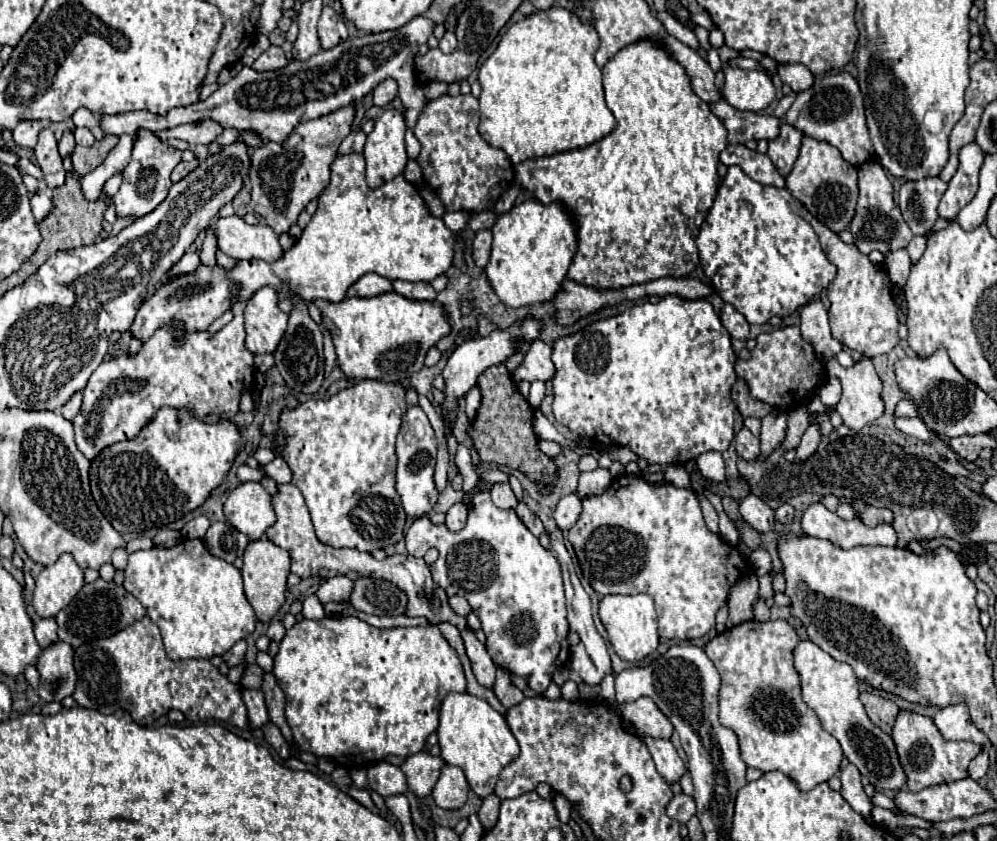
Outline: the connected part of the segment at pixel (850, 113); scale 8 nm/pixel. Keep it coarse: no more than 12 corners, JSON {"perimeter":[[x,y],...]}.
{"perimeter":[[847,71],[797,93],[785,121],[837,147],[875,161],[863,97]]}

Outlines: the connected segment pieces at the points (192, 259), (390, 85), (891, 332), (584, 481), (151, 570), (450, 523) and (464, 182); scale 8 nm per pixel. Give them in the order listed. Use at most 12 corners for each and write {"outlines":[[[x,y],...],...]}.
{"outlines":[[[185,253],[179,263],[167,273],[173,277],[195,273],[199,267],[197,253]],[[381,81],[373,91],[377,107],[397,97],[397,81]],[[805,207],[837,277],[827,287],[833,337],[865,357],[899,343],[883,267]],[[609,469],[581,473],[577,495],[601,495],[611,483]],[[201,539],[129,555],[123,587],[171,659],[255,631],[241,571]],[[455,503],[445,525],[459,531],[467,521],[467,505]],[[441,95],[413,129],[445,211],[485,211],[513,185],[477,131],[473,95]]]}

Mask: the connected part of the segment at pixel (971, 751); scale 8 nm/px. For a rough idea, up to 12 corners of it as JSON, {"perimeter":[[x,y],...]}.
{"perimeter":[[899,713],[891,737],[907,791],[969,777],[973,741],[945,741],[929,717]]}

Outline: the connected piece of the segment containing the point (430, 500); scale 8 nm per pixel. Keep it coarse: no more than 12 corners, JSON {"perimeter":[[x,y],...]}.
{"perimeter":[[419,405],[397,435],[397,493],[407,517],[423,517],[437,437]]}

